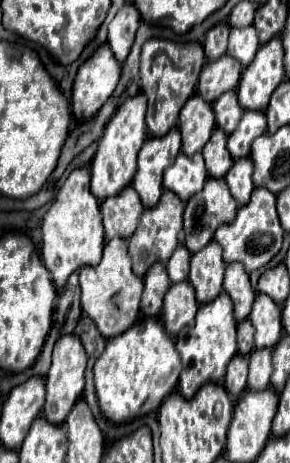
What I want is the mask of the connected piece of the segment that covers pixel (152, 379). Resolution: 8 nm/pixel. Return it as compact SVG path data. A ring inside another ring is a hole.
M141 318L121 336L107 342L105 352L95 362L95 388L103 416L115 424L145 416L157 410L163 400L177 388L181 374L181 358L175 342L165 336L159 318Z

